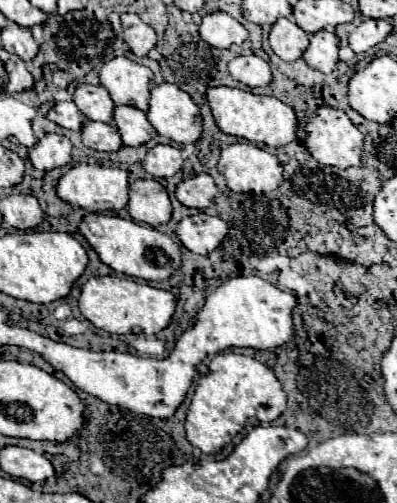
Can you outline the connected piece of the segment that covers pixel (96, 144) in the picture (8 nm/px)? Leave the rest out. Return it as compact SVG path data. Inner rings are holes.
M86 121L82 129L84 145L96 151L118 151L122 147L122 137L114 123L98 123Z

